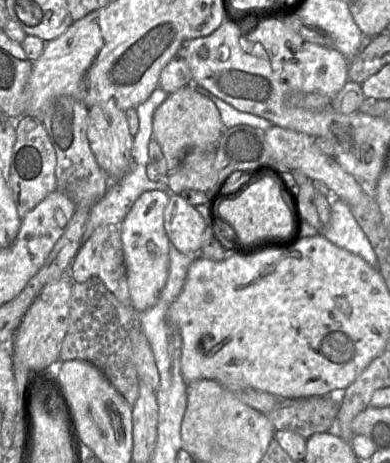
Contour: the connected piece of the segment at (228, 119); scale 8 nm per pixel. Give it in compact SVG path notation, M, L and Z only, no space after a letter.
M194 83L194 89L200 94L208 97L218 108L221 116L223 126L228 129L236 125L250 125L255 128L266 130L273 126L269 120L259 117L257 115L240 111L228 104L224 100L218 98L208 90Z

